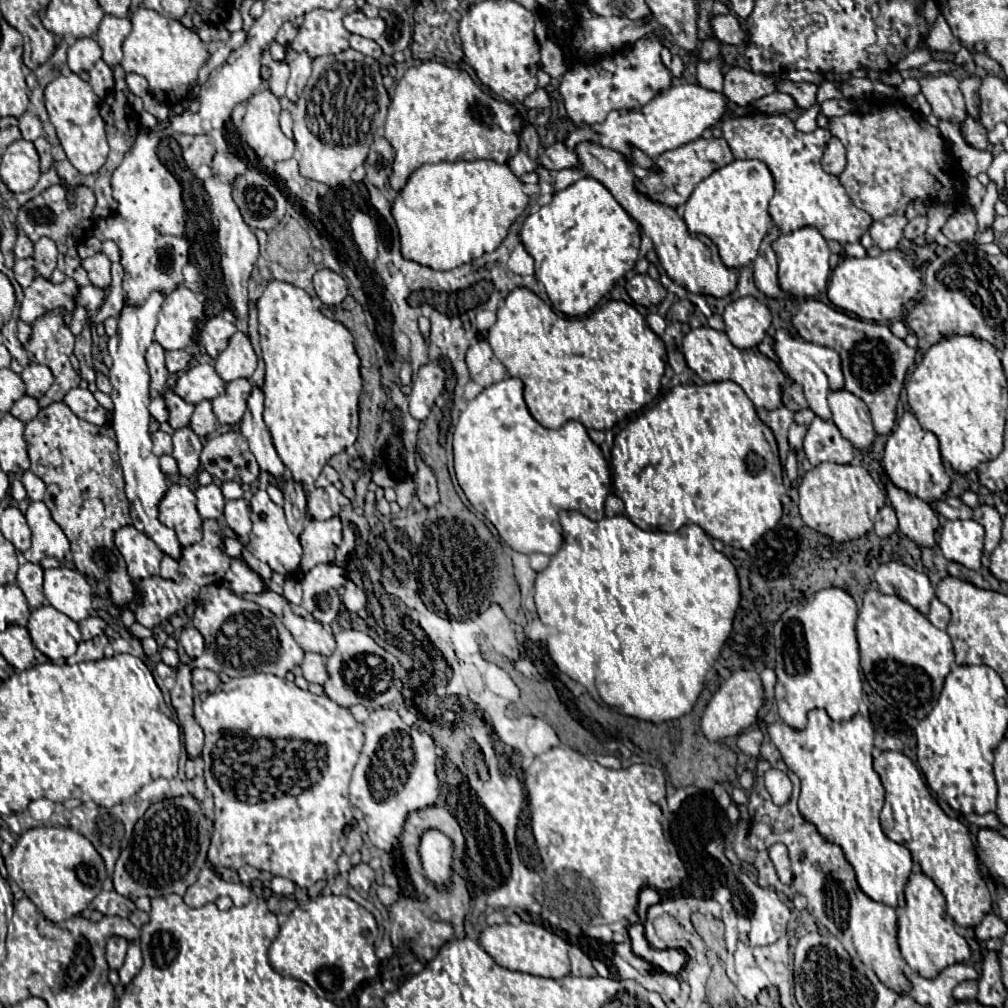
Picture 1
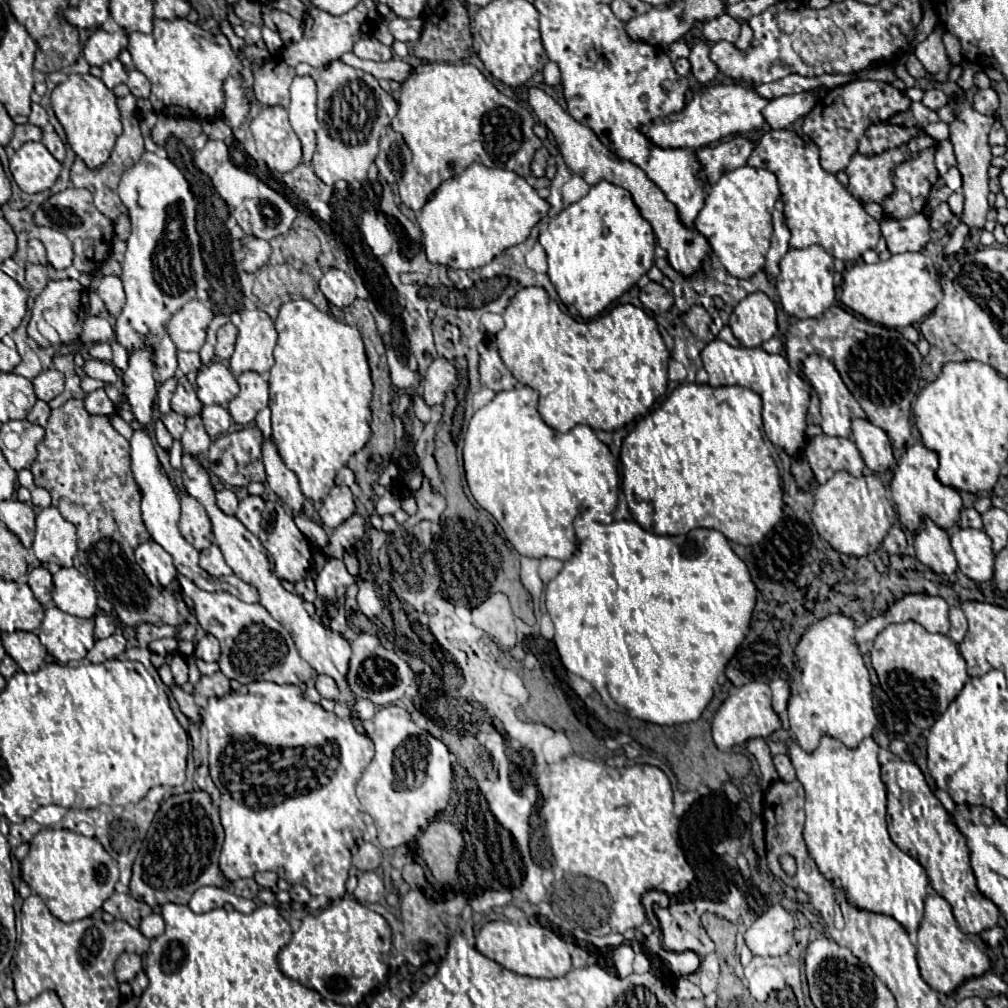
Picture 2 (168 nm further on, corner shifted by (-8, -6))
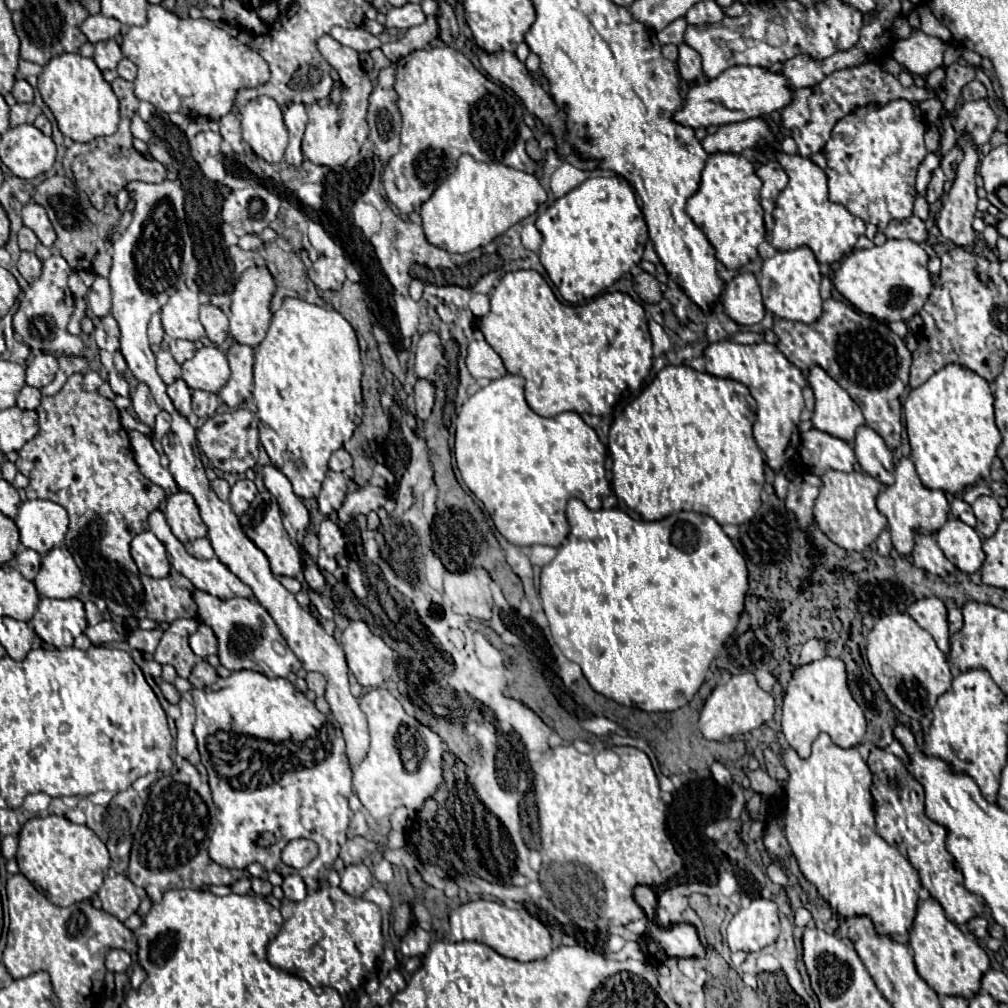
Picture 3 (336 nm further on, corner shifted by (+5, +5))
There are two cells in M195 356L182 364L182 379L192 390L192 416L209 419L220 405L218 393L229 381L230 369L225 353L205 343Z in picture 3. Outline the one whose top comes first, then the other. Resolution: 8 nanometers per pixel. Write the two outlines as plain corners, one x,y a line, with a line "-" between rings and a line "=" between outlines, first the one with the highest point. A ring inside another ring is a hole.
205,343
195,356
182,364
182,379
192,391
205,390
218,394
229,381
230,369
225,353
218,347
=
205,390
192,391
192,416
209,419
217,413
220,405
218,394

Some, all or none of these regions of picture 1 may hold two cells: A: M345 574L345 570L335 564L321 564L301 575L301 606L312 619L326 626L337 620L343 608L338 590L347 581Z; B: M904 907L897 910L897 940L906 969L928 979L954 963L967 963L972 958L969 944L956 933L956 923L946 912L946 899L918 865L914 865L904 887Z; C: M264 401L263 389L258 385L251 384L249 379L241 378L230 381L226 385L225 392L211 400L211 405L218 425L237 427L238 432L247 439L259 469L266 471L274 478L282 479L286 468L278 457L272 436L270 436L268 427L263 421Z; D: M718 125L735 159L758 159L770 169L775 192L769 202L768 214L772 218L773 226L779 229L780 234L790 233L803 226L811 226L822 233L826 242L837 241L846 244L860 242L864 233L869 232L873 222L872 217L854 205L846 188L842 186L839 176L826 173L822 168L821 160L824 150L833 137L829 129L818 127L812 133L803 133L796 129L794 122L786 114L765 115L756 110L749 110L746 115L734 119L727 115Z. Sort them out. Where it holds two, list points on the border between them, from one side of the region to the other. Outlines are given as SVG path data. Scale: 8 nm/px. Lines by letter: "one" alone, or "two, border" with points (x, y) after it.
A: one
B: one
C: two, border (253, 385), (246, 399), (246, 408), (237, 427)
D: one

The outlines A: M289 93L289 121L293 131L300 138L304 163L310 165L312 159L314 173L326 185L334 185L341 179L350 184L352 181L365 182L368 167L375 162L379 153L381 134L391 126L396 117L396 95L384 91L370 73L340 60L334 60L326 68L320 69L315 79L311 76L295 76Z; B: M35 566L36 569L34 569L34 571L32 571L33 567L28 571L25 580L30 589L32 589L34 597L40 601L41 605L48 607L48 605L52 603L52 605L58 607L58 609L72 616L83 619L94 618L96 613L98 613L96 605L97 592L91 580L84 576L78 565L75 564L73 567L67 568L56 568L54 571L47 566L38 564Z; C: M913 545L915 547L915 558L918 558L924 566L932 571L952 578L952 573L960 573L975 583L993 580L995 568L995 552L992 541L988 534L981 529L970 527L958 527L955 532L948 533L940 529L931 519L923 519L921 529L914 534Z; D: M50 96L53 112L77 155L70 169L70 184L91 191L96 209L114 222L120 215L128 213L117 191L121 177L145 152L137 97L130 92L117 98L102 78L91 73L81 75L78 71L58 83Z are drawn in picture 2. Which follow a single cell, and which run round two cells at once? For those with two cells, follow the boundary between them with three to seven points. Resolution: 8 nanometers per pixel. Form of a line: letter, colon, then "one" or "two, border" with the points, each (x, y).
A: two, border (315, 79), (316, 118), (319, 127), (315, 134), (316, 146), (312, 153), (312, 158)
B: two, border (52, 571), (50, 596), (52, 602)
C: two, border (950, 534), (950, 545), (954, 553), (958, 572)
D: two, border (117, 98), (116, 105), (122, 130), (108, 158), (96, 168), (89, 168), (77, 156)

